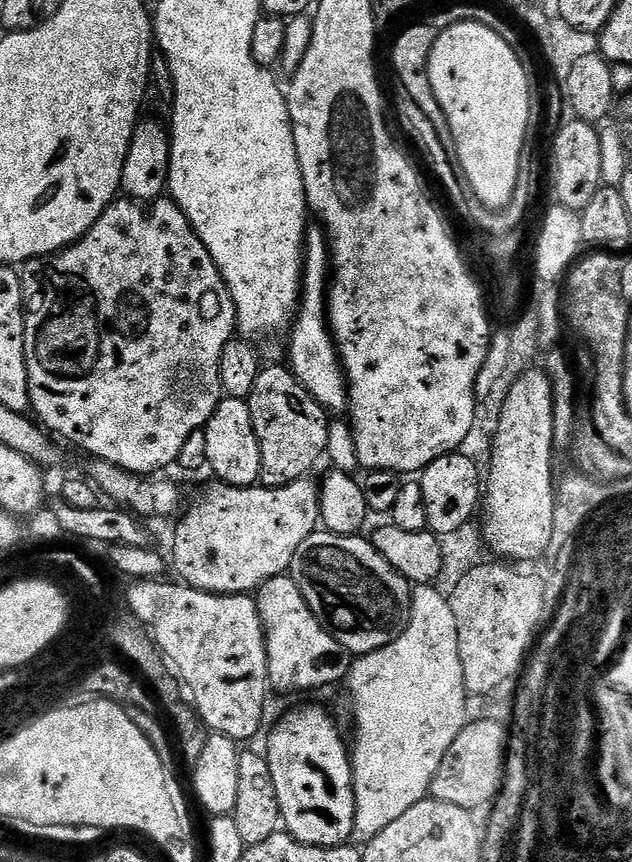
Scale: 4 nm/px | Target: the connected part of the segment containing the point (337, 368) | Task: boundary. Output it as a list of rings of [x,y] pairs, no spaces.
[[[312,226],[304,233],[304,278],[296,319],[293,320],[290,335],[287,337],[289,338],[287,363],[301,386],[323,406],[325,412],[344,414],[349,411],[348,379],[344,376],[340,353],[336,351],[336,342],[332,338],[331,328],[328,327],[329,287],[328,238],[323,227]]]

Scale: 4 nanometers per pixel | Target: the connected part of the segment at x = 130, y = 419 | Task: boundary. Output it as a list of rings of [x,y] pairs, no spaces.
[[[117,198],[109,204],[108,209],[104,211],[98,218],[98,222],[94,222],[94,226],[89,230],[81,240],[63,248],[61,252],[54,252],[51,256],[39,256],[37,260],[25,260],[22,265],[22,283],[24,285],[24,357],[26,358],[26,366],[28,367],[28,381],[30,382],[30,398],[32,399],[31,411],[34,413],[35,419],[49,433],[55,434],[57,437],[65,436],[72,444],[77,444],[84,452],[89,452],[89,457],[97,460],[105,460],[114,466],[118,466],[127,472],[134,472],[137,476],[148,476],[149,474],[160,474],[163,468],[173,467],[176,464],[178,454],[182,454],[182,446],[186,442],[186,438],[190,438],[190,434],[199,432],[208,427],[208,419],[214,414],[214,410],[219,406],[222,399],[222,389],[220,387],[220,363],[222,362],[222,350],[229,342],[234,339],[234,333],[237,331],[236,326],[236,307],[230,298],[228,288],[224,285],[224,279],[220,277],[220,272],[214,266],[214,262],[210,258],[210,254],[206,250],[206,246],[202,246],[202,242],[198,238],[198,234],[190,226],[190,222],[186,218],[186,214],[171,198],[161,198],[148,203],[131,198]]]

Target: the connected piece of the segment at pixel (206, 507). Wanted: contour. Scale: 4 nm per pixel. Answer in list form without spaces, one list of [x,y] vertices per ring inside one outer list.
[[[312,478],[296,480],[293,484],[287,484],[285,488],[266,488],[263,486],[253,486],[251,488],[235,488],[229,484],[221,484],[212,482],[212,485],[193,502],[192,505],[179,517],[180,525],[176,528],[176,537],[172,540],[172,560],[170,556],[170,564],[176,567],[176,572],[183,583],[189,584],[192,588],[197,588],[203,592],[213,592],[219,596],[243,596],[252,594],[259,589],[260,585],[266,583],[270,578],[285,575],[291,569],[294,562],[294,554],[298,554],[298,546],[302,546],[302,542],[306,542],[306,538],[310,538],[310,534],[317,531],[320,519],[320,490],[317,481]]]

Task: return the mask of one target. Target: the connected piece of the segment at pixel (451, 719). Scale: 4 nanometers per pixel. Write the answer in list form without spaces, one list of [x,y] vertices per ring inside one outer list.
[[[432,584],[415,585],[406,630],[382,650],[357,657],[347,674],[347,684],[353,700],[352,712],[356,715],[356,745],[353,743],[350,748],[356,799],[355,835],[367,842],[382,834],[390,822],[402,818],[410,806],[418,806],[418,802],[431,793],[434,774],[438,774],[446,750],[454,746],[454,738],[458,738],[466,723],[464,711],[470,697],[466,693],[461,654],[458,652],[457,622],[447,595]]]

